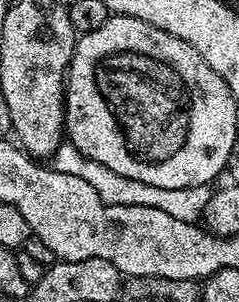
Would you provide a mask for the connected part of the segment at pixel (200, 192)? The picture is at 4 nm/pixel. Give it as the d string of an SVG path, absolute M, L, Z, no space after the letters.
M67 141L61 142L60 147L50 156L50 163L58 173L74 173L74 177L82 177L82 181L88 182L94 188L94 193L102 197L104 203L146 205L146 209L162 209L162 213L170 213L170 217L175 217L178 221L197 222L212 199L213 188L208 185L182 189L158 189L158 185L146 185L146 181L134 181L130 177L122 177L122 173L114 173L106 169L106 165L98 165L98 161L87 159L73 143Z

